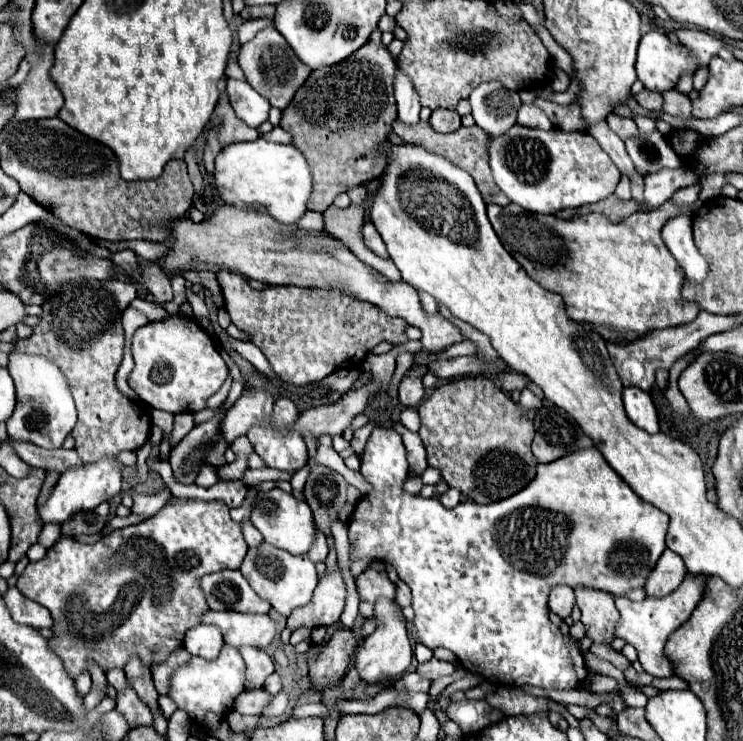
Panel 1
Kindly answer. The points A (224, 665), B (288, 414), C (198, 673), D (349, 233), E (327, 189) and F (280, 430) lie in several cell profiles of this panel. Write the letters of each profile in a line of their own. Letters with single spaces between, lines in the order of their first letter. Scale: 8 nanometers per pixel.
A C
B F
D
E

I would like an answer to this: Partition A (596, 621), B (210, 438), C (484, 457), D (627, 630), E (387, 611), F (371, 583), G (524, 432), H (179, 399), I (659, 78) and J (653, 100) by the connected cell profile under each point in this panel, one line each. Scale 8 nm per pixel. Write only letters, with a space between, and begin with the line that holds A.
A
B
C G
D
E
F
H
I
J

